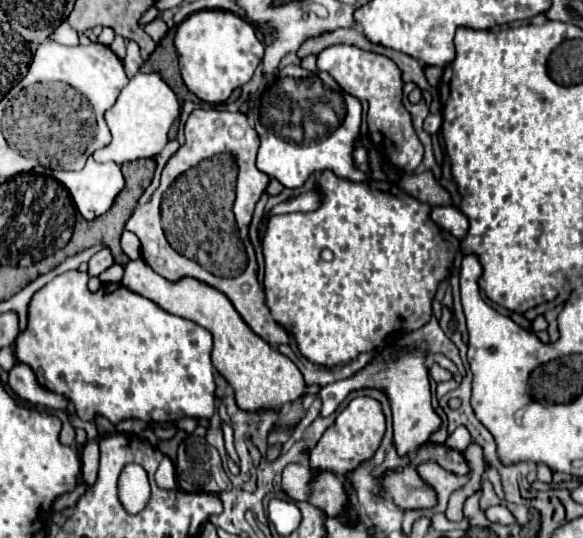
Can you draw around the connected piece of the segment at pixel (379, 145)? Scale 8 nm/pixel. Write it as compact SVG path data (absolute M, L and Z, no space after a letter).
M334 45L320 51L316 61L320 71L326 71L336 79L336 83L350 95L358 99L366 99L370 103L368 111L368 131L372 145L394 165L402 167L400 171L412 173L424 155L424 147L418 141L410 113L402 105L402 77L396 63L388 57L358 49L354 45Z

